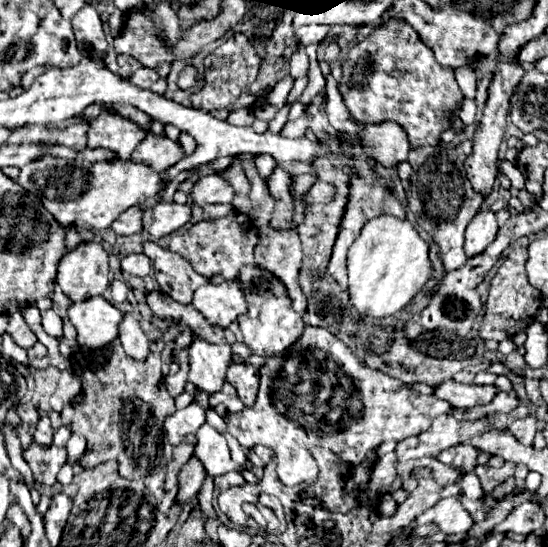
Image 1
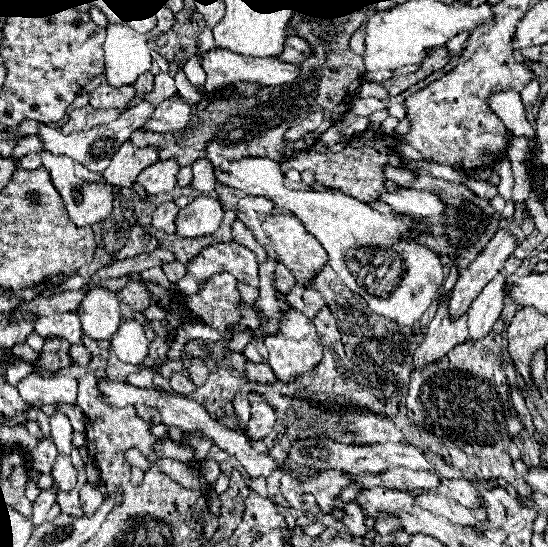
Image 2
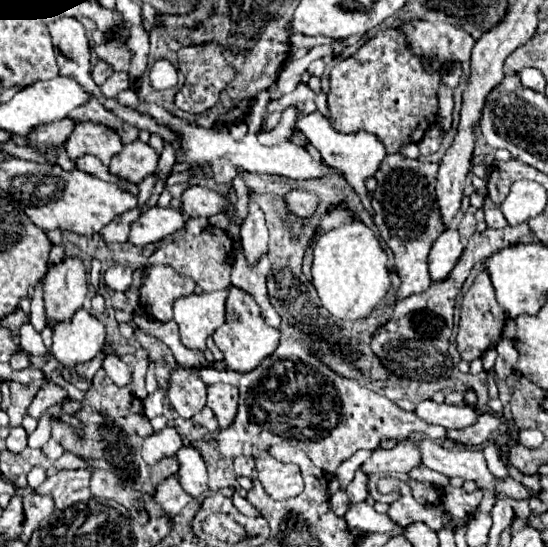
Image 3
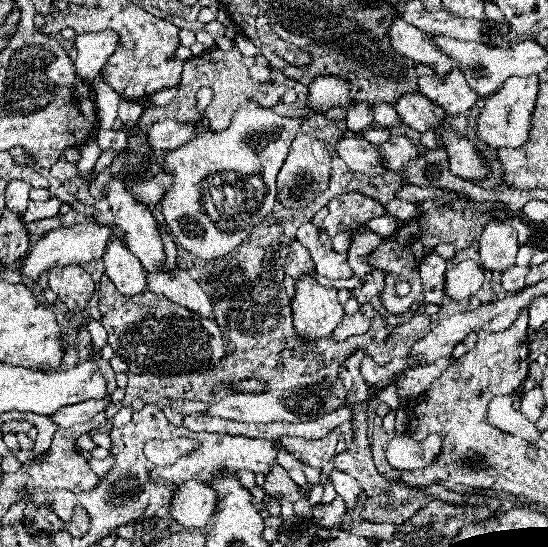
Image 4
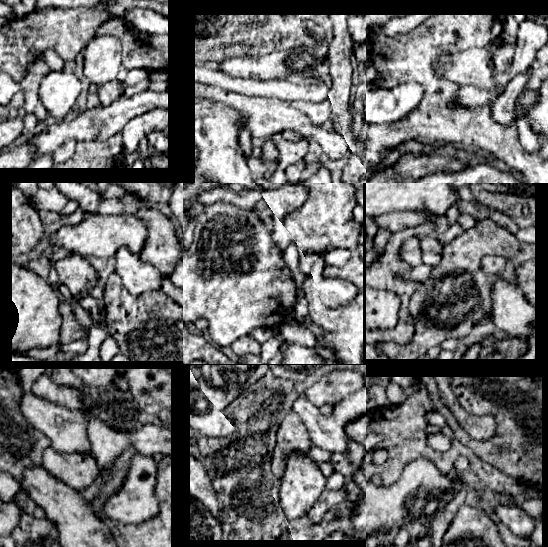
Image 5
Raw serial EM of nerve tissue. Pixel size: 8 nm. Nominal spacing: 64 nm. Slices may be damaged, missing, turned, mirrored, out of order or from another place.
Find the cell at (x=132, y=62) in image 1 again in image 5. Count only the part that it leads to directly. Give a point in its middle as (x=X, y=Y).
(x=62, y=375)

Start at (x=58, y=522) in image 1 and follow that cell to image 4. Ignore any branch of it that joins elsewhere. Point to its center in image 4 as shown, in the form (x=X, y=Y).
(x=533, y=404)

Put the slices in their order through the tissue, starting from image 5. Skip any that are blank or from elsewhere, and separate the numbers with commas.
5, 4, 2, 3, 1

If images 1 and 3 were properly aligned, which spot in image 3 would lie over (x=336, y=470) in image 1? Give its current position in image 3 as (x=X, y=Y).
(x=316, y=472)

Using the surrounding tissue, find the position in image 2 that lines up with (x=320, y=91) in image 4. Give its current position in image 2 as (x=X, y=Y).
(x=259, y=176)

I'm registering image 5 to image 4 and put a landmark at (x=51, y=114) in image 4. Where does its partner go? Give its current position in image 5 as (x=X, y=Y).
(x=239, y=288)

